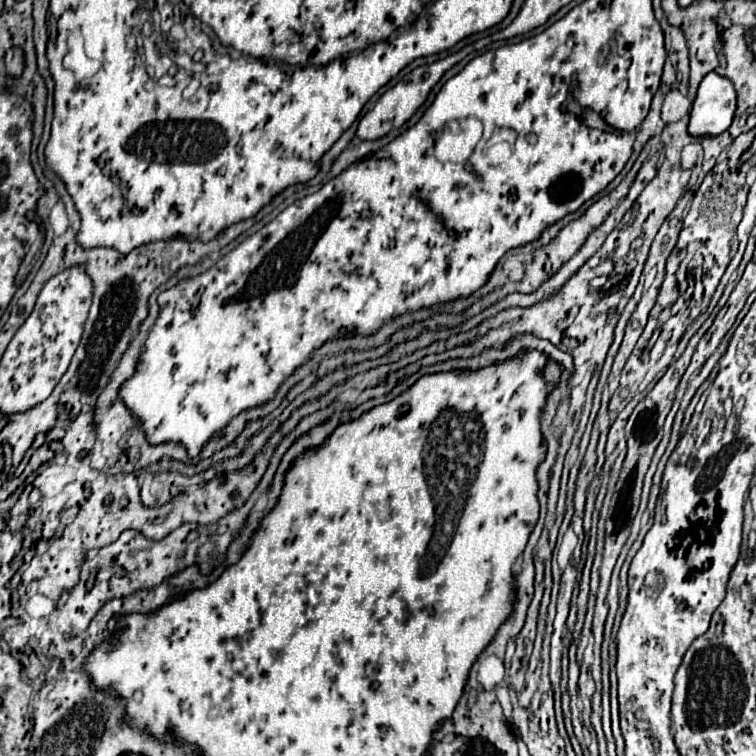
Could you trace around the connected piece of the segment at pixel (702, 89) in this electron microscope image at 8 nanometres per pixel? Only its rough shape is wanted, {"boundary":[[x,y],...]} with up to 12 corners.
{"boundary":[[709,72],[691,108],[689,132],[725,132],[737,108],[729,78]]}

